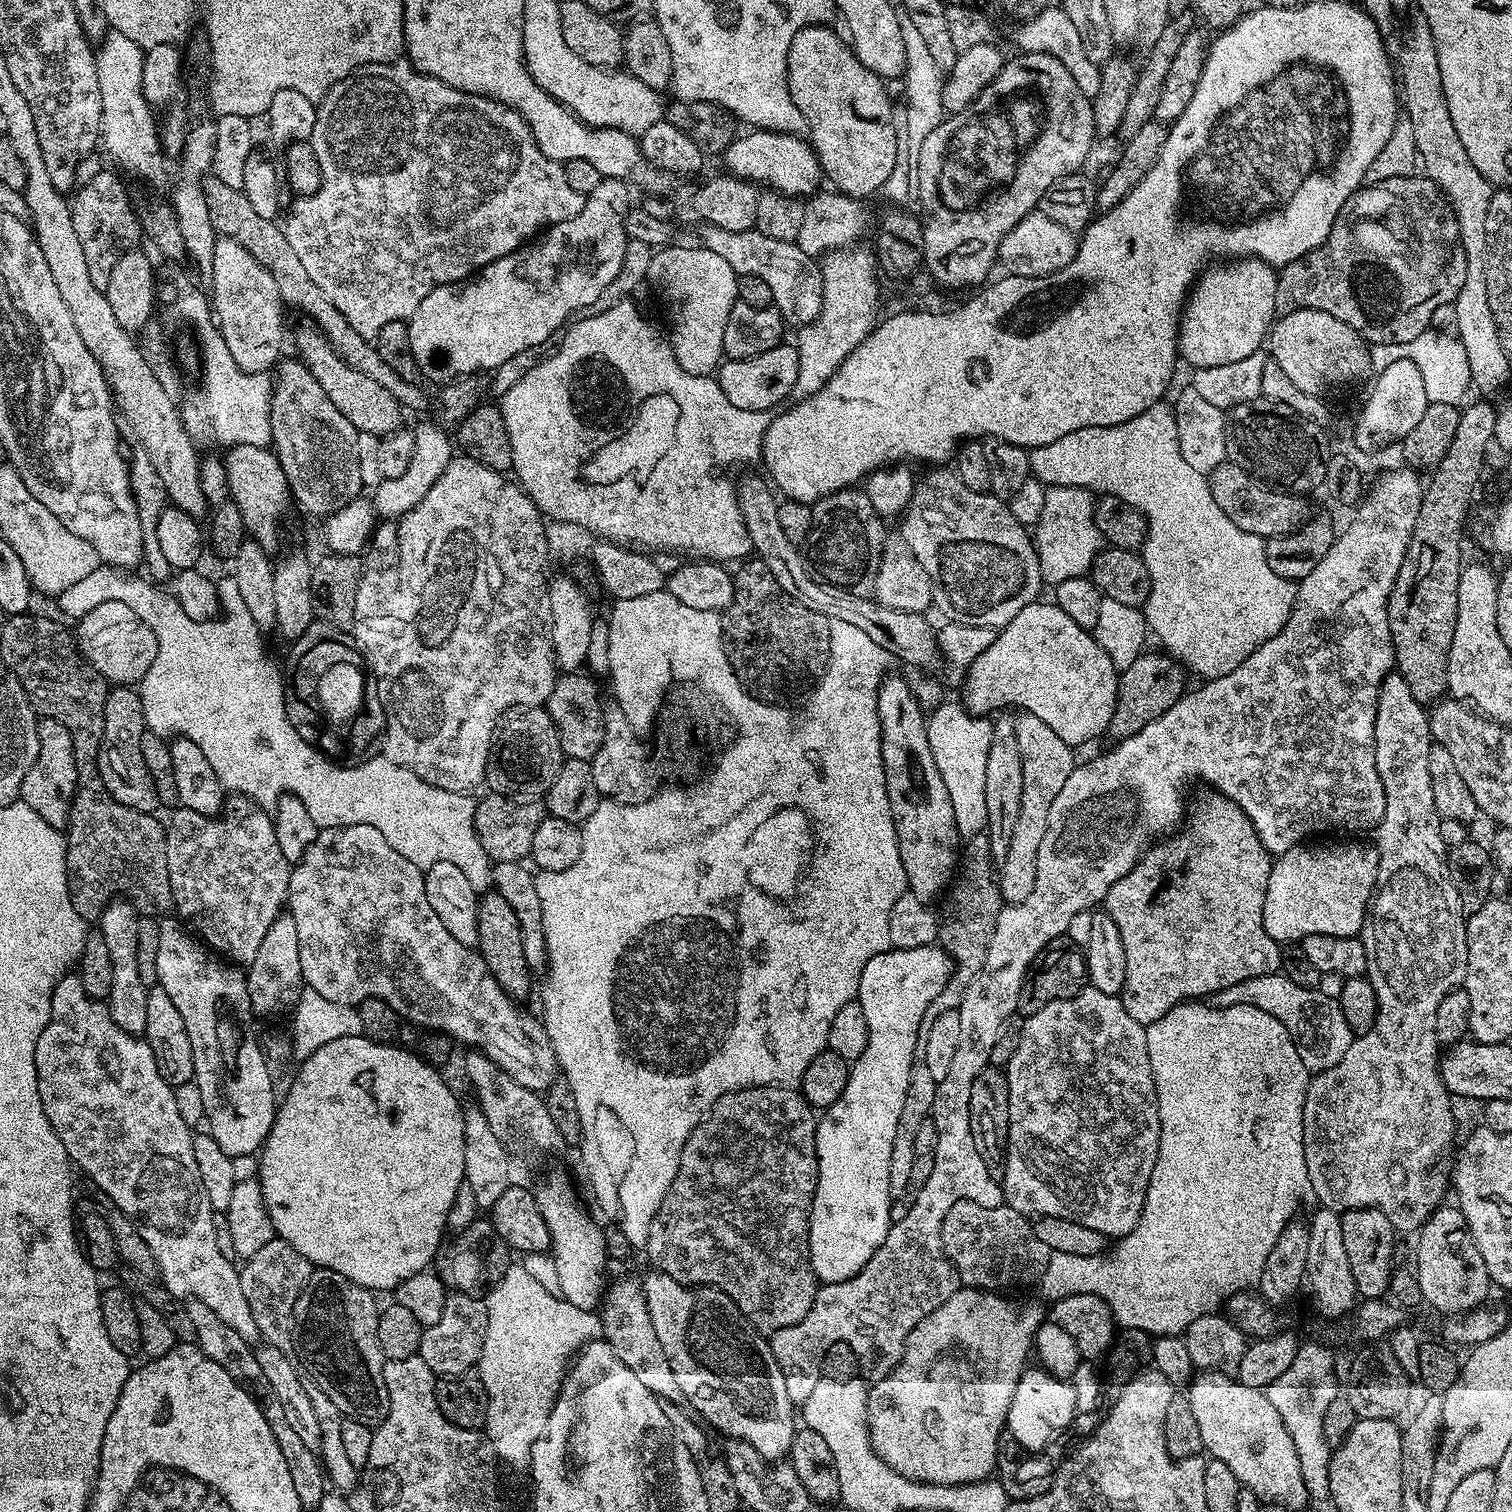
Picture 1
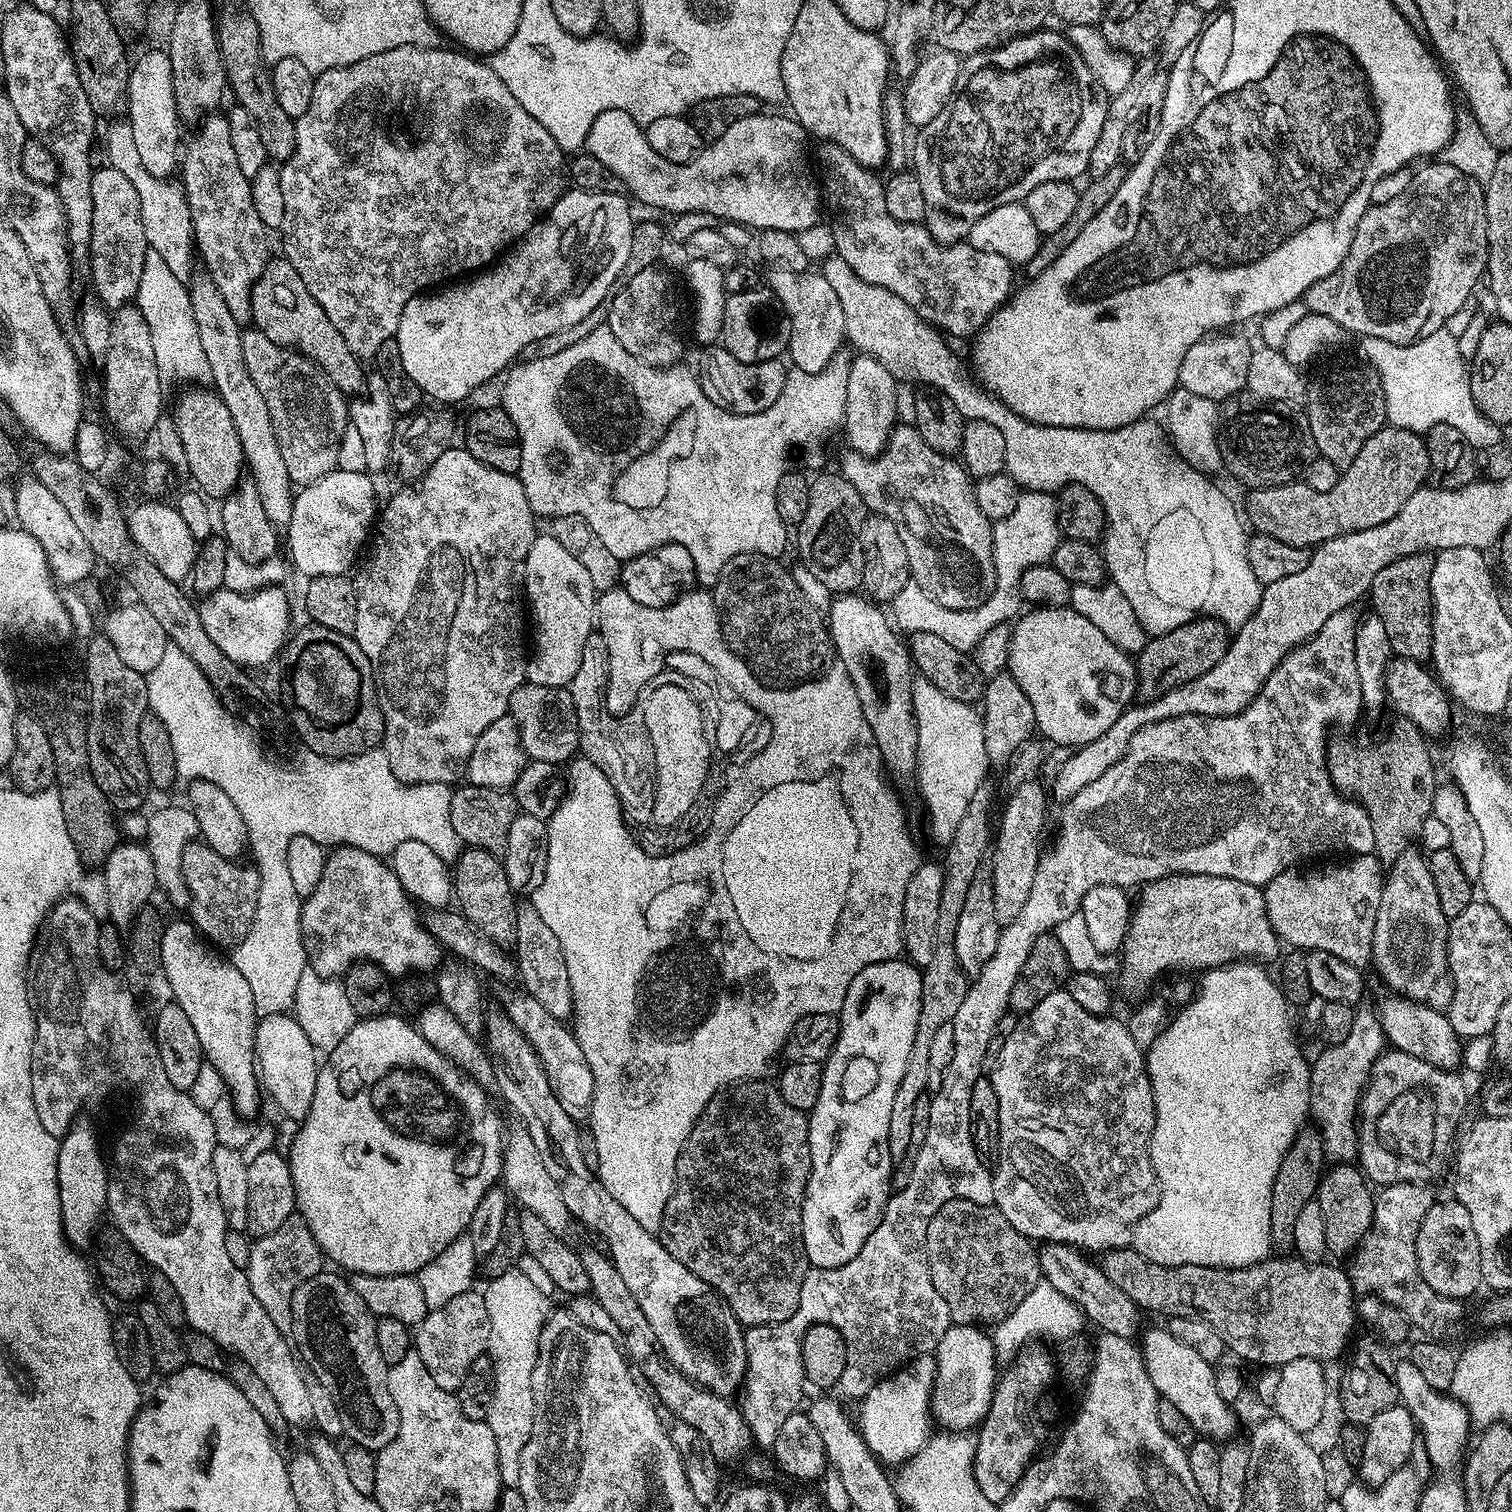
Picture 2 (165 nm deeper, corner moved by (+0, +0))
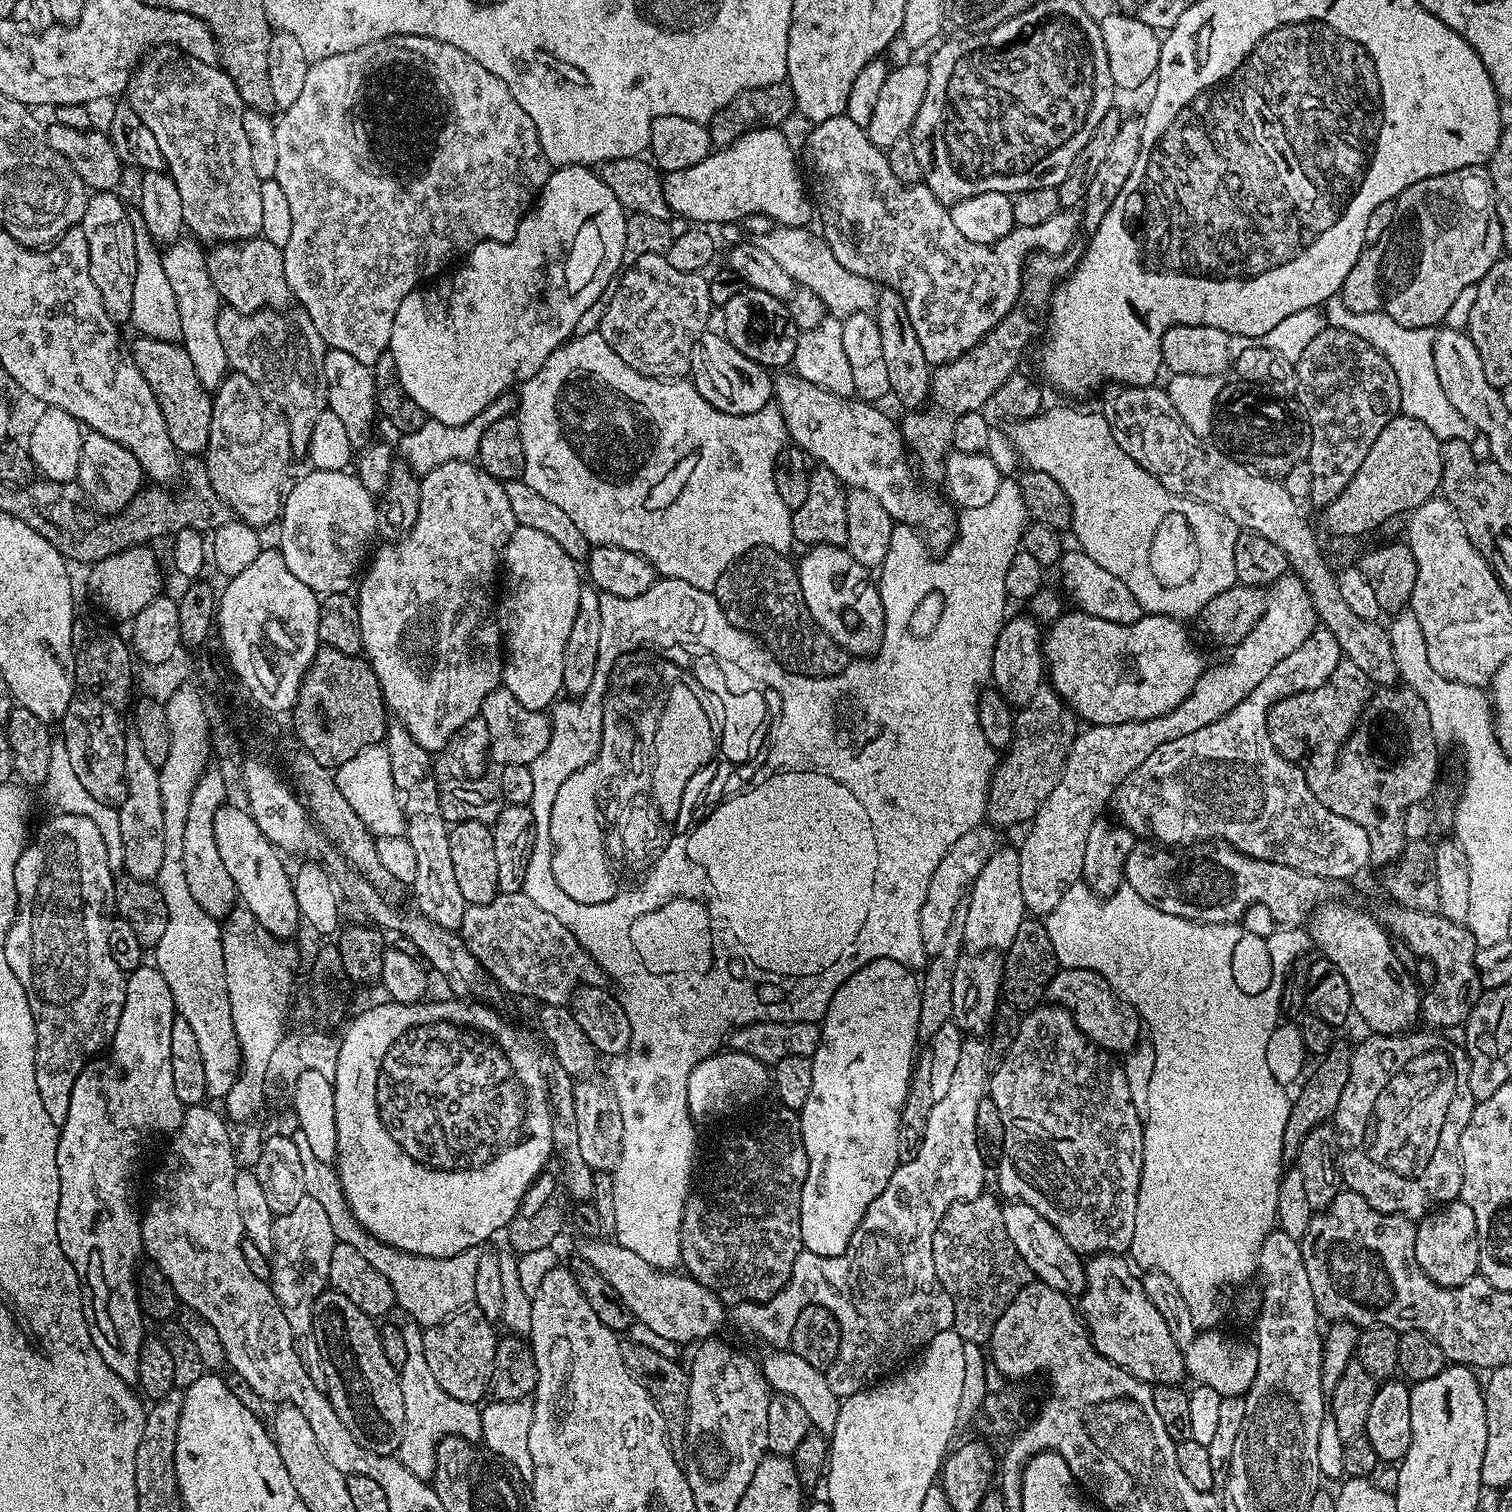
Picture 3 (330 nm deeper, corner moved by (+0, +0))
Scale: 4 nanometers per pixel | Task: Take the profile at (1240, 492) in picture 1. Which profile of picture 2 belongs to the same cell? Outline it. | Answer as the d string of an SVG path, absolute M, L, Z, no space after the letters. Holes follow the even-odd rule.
M1385 426L1378 429L1364 443L1362 450L1358 450L1358 454L1343 469L1340 481L1331 490L1325 492L1310 490L1310 486L1302 482L1251 489L1247 493L1249 496L1246 520L1251 527L1252 524L1256 527L1255 531L1259 535L1269 536L1278 542L1286 542L1290 546L1311 549L1342 534L1354 534L1358 530L1370 530L1370 526L1382 526L1382 522L1394 518L1394 514L1402 510L1410 494L1425 487L1429 476L1428 446L1425 437L1418 432Z

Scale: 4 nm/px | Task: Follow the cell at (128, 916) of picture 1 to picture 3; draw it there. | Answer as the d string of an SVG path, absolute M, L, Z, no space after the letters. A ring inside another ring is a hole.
M135 734L126 735L126 802L118 809L122 826L123 871L135 880L155 881L162 870L166 837L162 834L162 790L158 790L160 770L149 762Z

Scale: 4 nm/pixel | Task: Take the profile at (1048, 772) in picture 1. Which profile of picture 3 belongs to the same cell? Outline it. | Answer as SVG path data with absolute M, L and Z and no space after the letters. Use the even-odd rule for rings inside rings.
M997 847L972 883L966 903L965 949L973 952L995 952L1006 950L1010 942L1014 942L1014 933L1026 919L1026 909L1022 902L1022 866L1020 853L1015 847Z

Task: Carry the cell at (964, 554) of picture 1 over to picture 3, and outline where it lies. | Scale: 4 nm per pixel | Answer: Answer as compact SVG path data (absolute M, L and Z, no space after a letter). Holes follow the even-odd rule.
M788 374L775 377L774 404L780 409L789 441L819 467L829 468L849 489L870 490L896 524L908 524L923 533L933 553L943 554L953 547L958 536L957 513L951 503L935 500L922 485L916 484L899 423L875 403L830 394L830 390L822 390L800 376L784 375Z

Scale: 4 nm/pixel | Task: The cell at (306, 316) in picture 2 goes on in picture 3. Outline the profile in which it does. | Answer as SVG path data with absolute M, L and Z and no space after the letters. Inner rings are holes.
M259 235L243 243L218 244L207 253L210 282L218 290L221 301L239 312L284 310L293 303L294 297L286 282L284 249L266 242Z

